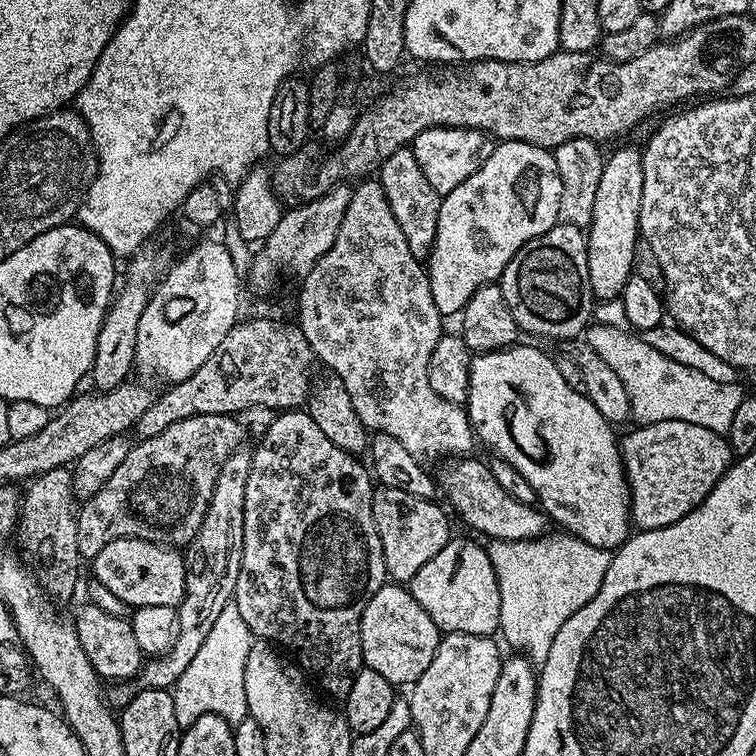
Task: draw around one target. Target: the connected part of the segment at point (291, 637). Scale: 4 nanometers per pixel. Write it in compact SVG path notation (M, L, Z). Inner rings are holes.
M284 410L273 420L272 424L262 432L260 445L252 452L250 474L246 478L246 506L244 507L244 545L242 546L242 566L236 583L234 603L238 612L253 637L267 640L281 649L289 648L296 655L296 660L329 692L332 696L343 698L350 694L350 686L354 686L354 678L364 667L362 658L362 638L360 623L362 610L366 610L366 602L374 598L374 594L386 583L382 542L374 526L374 510L372 509L372 493L374 480L369 469L359 464L357 457L351 452L344 452L322 430L318 430L318 422L304 410Z

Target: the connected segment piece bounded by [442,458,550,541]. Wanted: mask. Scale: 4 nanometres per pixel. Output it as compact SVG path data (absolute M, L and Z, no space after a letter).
M464 458L459 462L448 462L444 468L444 486L442 482L442 492L448 495L448 500L453 508L460 514L461 518L469 524L476 532L488 536L489 541L494 540L533 540L535 536L543 536L549 531L550 521L539 507L531 504L518 502L518 498L510 498L502 486L498 486L498 478L494 478L491 467L480 460Z

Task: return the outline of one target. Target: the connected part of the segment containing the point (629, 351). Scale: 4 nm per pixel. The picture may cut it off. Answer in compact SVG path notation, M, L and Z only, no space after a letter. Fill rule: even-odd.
M589 323L586 329L586 342L606 363L610 370L618 374L622 386L626 386L626 394L630 394L631 419L637 425L654 422L694 422L698 426L706 426L706 430L726 434L730 430L730 422L738 406L742 406L746 395L739 383L714 382L707 374L702 374L690 366L682 366L682 362L674 362L666 354L654 350L643 335L629 330L627 327L606 326Z

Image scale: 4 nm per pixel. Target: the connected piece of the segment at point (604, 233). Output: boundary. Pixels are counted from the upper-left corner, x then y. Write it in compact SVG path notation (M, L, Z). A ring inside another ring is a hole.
M639 147L620 148L617 152L608 152L606 163L602 170L602 178L598 178L598 194L594 197L594 218L586 229L588 237L588 269L590 270L590 286L592 287L593 297L597 301L615 300L620 295L620 291L626 286L626 282L634 275L634 265L636 263L636 249L640 235L640 207L642 206L642 174L644 173L644 154Z

